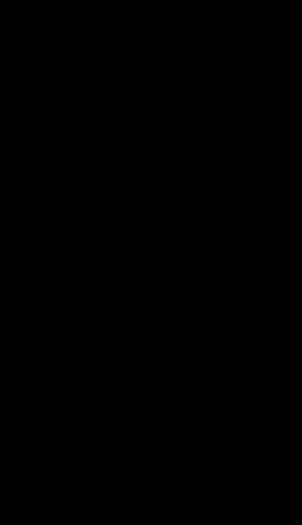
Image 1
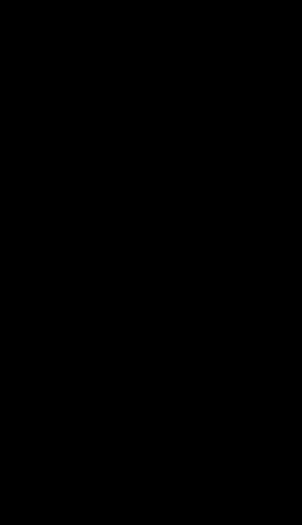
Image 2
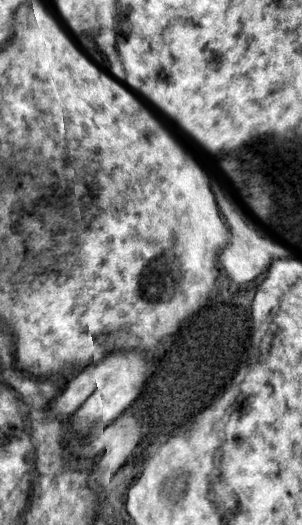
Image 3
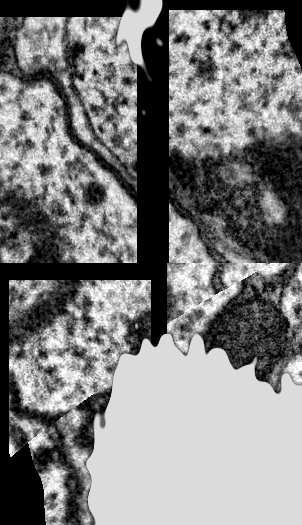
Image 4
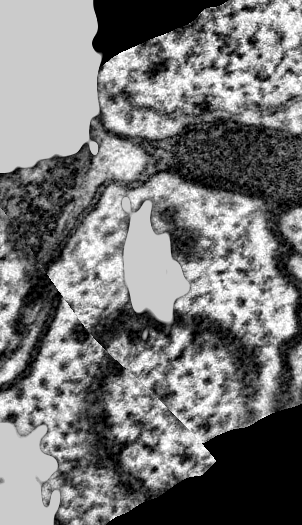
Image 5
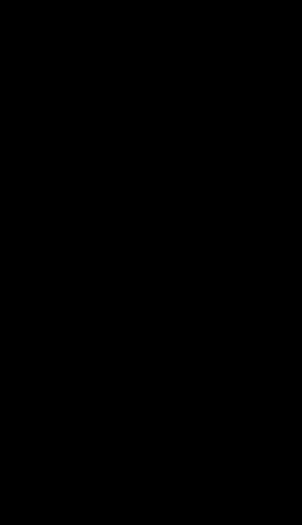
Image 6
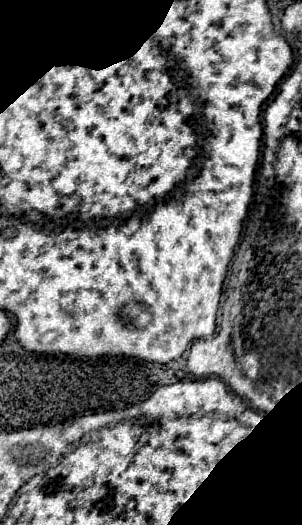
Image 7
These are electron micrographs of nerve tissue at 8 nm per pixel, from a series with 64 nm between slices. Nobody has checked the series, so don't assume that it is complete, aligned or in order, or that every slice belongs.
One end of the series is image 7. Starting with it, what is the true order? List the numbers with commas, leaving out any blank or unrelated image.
7, 5, 4, 3

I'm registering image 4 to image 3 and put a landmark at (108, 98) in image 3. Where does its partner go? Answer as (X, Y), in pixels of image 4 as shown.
(57, 157)

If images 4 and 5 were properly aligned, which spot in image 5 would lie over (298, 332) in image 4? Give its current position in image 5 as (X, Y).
(192, 112)

